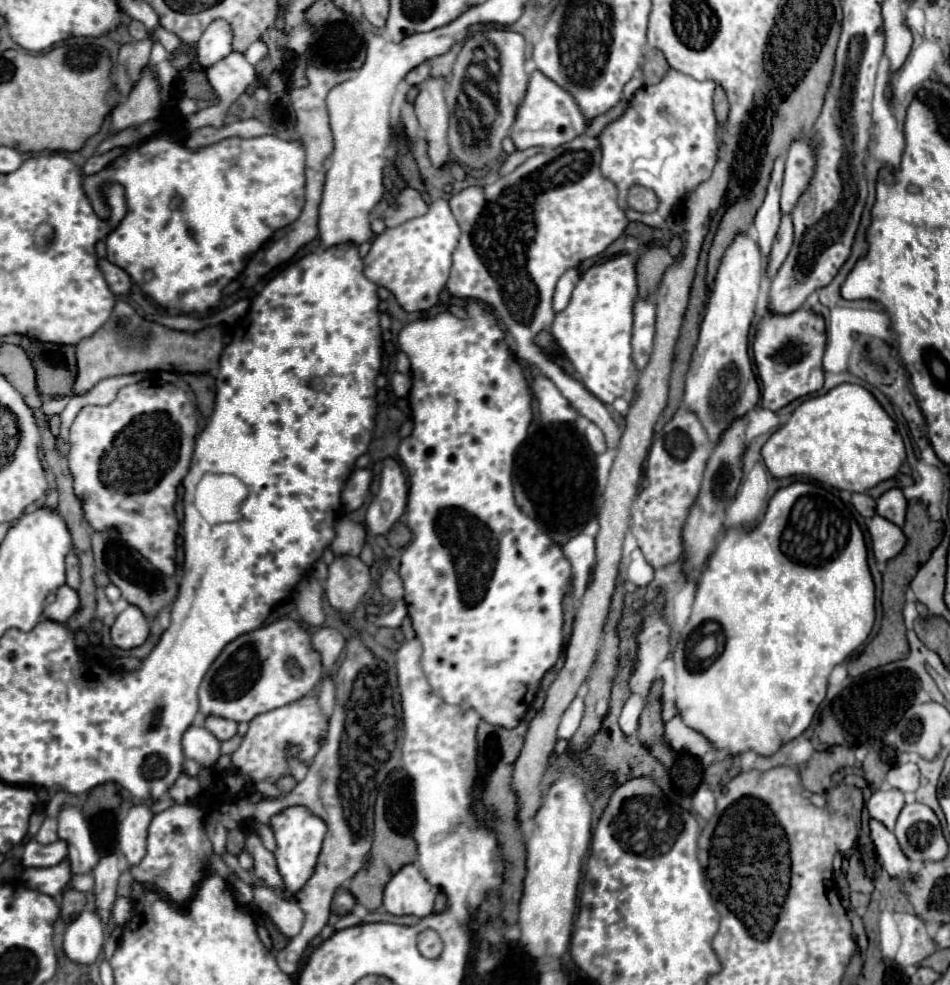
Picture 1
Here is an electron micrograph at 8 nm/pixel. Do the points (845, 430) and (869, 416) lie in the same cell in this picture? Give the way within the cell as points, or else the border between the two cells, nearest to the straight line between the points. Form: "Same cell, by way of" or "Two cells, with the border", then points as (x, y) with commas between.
Same cell, by way of (860, 406)

